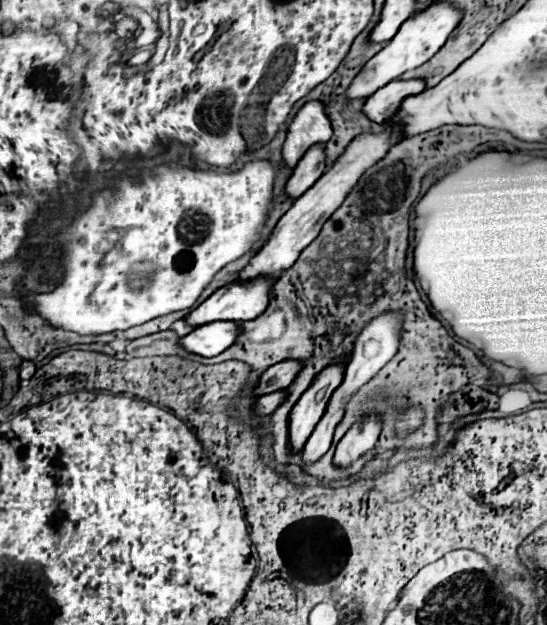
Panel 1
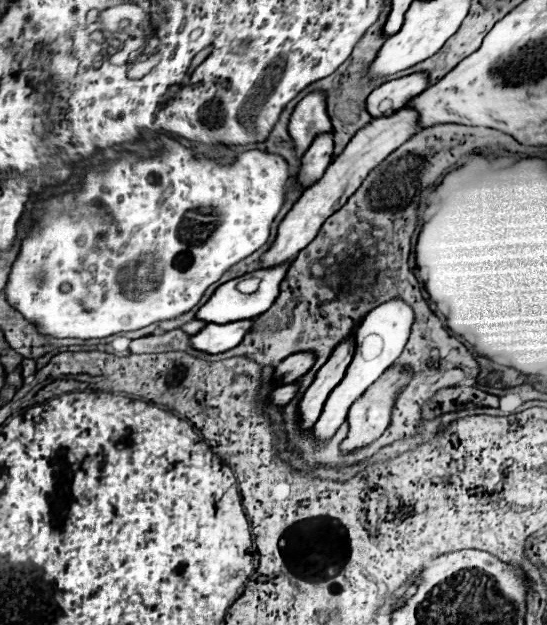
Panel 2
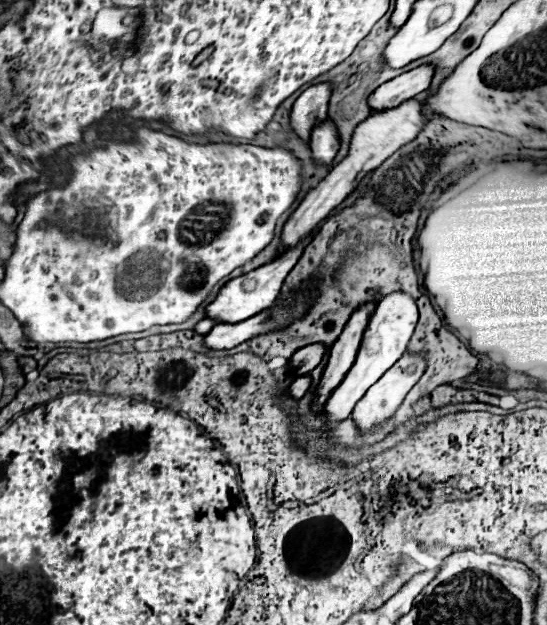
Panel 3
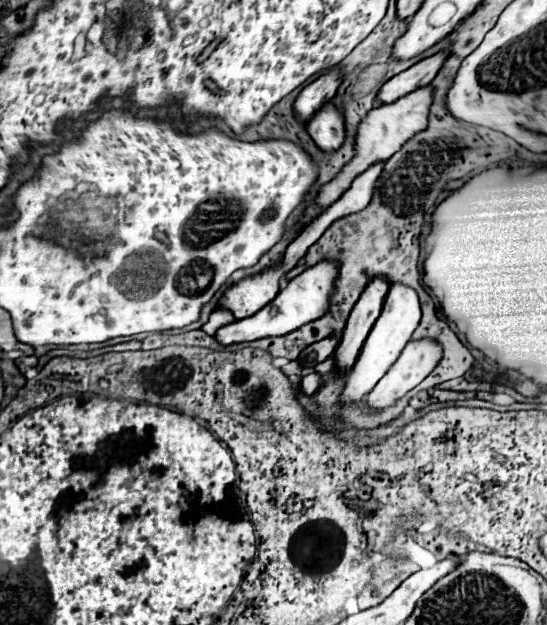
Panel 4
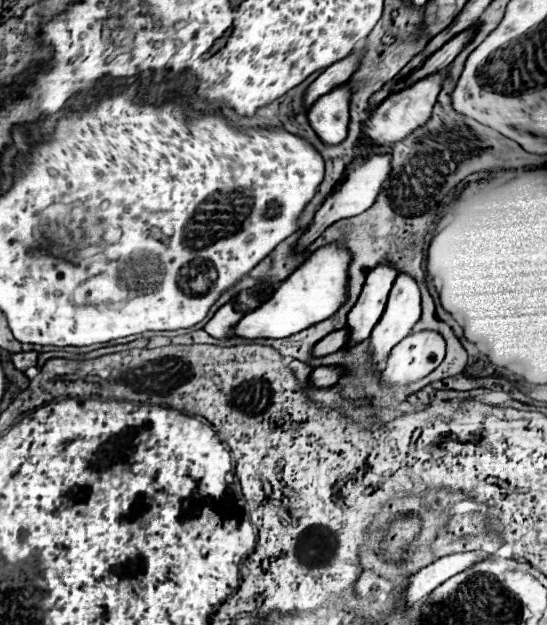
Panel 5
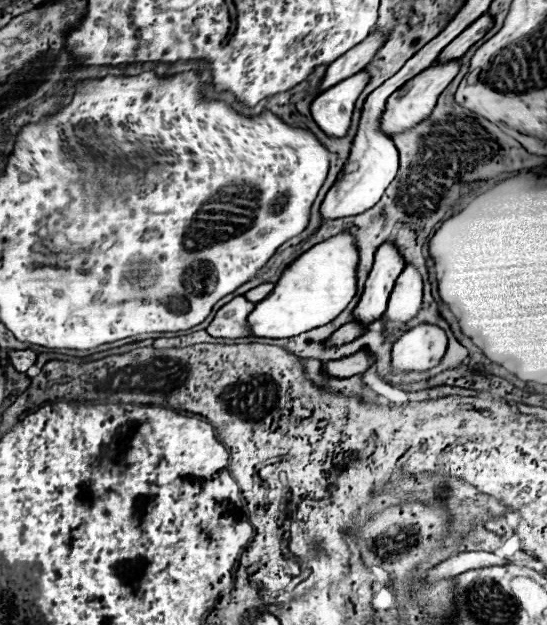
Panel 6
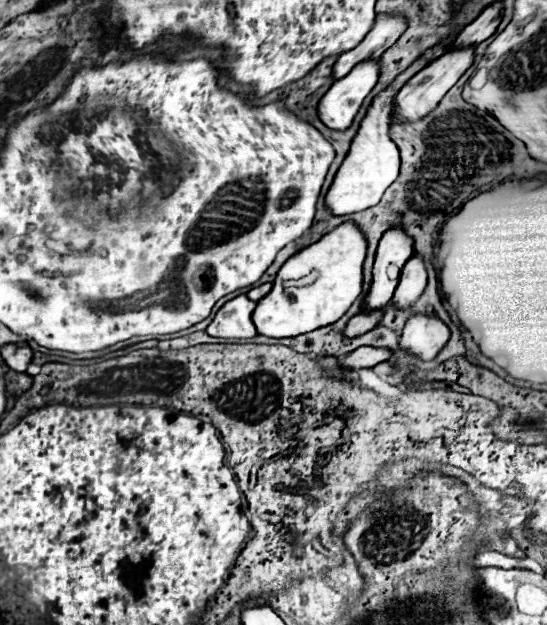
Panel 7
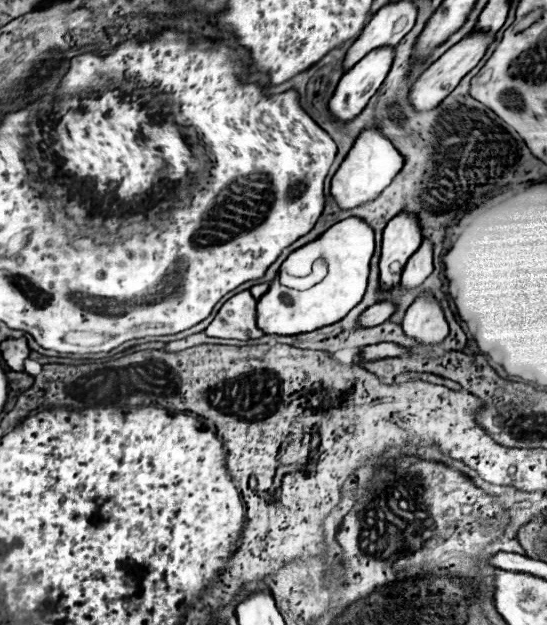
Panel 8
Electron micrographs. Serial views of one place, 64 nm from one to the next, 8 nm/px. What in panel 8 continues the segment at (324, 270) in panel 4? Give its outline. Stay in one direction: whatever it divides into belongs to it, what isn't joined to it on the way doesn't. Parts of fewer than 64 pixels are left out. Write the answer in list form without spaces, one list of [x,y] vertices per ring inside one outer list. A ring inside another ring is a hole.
[[[346,218],[342,222],[336,222],[316,240],[294,250],[282,262],[282,268],[290,274],[308,274],[314,260],[318,260],[320,256],[324,256],[328,262],[328,274],[322,282],[314,284],[312,288],[298,292],[282,286],[278,278],[270,282],[268,292],[258,300],[258,326],[266,334],[294,336],[342,320],[362,300],[366,292],[370,276],[370,260],[374,256],[374,230],[362,218]]]

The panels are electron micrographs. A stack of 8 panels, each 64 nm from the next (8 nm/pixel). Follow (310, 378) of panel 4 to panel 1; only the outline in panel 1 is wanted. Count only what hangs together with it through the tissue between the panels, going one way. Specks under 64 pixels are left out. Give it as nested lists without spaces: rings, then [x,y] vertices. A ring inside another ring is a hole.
[[[276,390],[266,396],[260,396],[254,406],[254,416],[272,414],[276,410],[276,406],[280,406],[280,402],[284,402],[284,398],[286,398],[286,390]]]

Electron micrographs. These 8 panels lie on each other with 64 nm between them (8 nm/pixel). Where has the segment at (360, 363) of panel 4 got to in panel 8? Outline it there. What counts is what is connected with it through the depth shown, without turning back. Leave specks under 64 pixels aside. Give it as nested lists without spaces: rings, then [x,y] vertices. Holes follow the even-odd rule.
[[[424,240],[402,272],[404,288],[408,290],[416,288],[432,274],[432,270],[434,270],[434,244],[430,240]]]

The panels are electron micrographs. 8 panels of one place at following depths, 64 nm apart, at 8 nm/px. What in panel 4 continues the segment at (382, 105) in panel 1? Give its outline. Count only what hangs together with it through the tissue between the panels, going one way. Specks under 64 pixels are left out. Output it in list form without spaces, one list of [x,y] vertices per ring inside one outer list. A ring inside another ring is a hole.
[[[438,52],[418,64],[414,64],[412,68],[396,74],[394,78],[390,78],[378,92],[378,100],[376,104],[388,104],[394,102],[396,98],[400,98],[402,94],[408,94],[420,86],[426,86],[434,80],[434,76],[438,74],[438,70],[442,68],[442,64],[446,62],[450,52]]]

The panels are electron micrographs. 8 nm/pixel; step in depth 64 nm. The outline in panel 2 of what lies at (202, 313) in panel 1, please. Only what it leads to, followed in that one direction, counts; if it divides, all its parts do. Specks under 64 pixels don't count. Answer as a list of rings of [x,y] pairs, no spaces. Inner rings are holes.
[[[292,260],[282,262],[282,264],[278,264],[278,266],[272,266],[272,268],[260,268],[260,270],[248,272],[248,274],[244,274],[244,276],[240,276],[240,278],[234,278],[234,280],[222,284],[222,286],[214,292],[214,296],[198,310],[196,318],[198,318],[198,320],[204,320],[204,322],[228,324],[228,322],[250,320],[250,318],[254,318],[254,316],[260,316],[260,314],[266,312],[266,310],[272,306],[272,302],[276,300],[276,296],[278,296],[278,292],[280,292],[280,282],[284,280],[284,274],[288,272],[288,266],[290,266],[290,264],[292,264]],[[244,278],[258,278],[258,280],[260,280],[258,290],[254,290],[254,292],[250,292],[250,294],[240,292],[240,290],[238,290],[238,282],[244,280]]]

